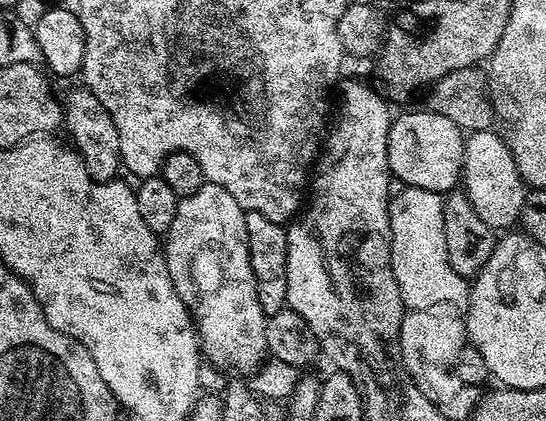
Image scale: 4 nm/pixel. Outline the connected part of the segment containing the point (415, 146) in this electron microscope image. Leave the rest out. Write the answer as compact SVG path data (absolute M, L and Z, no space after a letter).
M424 108L410 114L397 114L389 129L387 156L389 173L403 180L406 186L427 188L431 192L444 195L462 181L463 160L465 159L466 135L447 116L439 116Z

